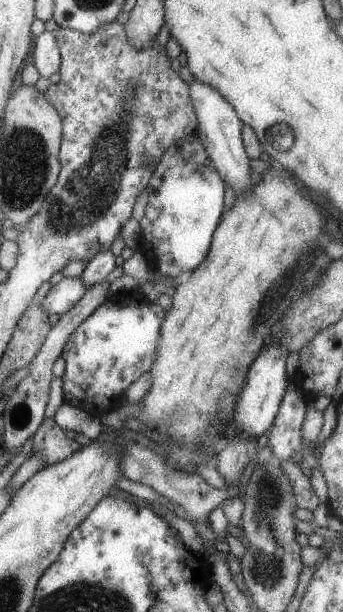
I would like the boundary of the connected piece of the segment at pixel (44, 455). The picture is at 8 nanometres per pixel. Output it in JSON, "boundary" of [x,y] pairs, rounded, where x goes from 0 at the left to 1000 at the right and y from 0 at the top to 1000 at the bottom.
{"boundary":[[[134,685],[96,711],[99,743],[128,752],[131,761],[157,760],[192,752],[216,742],[236,727],[222,719],[204,719],[184,701],[160,693],[152,685]]]}

